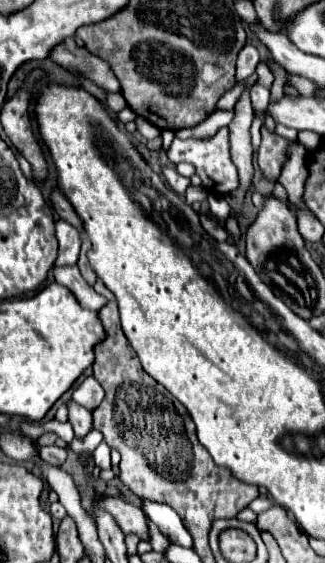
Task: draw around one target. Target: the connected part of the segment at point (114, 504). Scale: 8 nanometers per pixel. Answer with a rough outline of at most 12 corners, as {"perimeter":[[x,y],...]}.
{"perimeter":[[105,497],[107,509],[125,533],[147,537],[145,513],[119,497]]}

